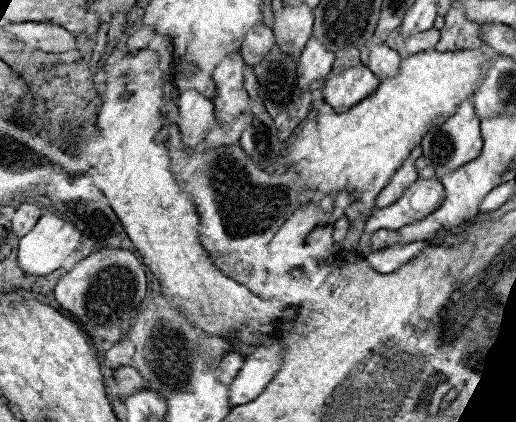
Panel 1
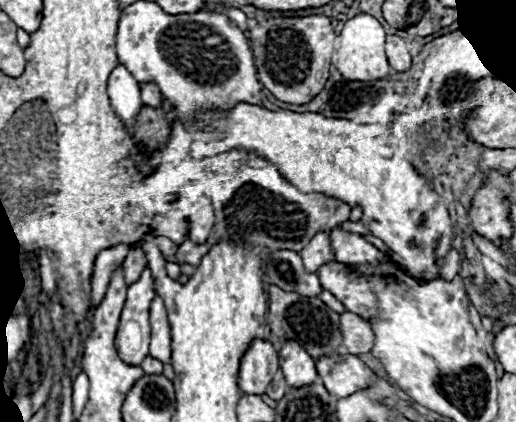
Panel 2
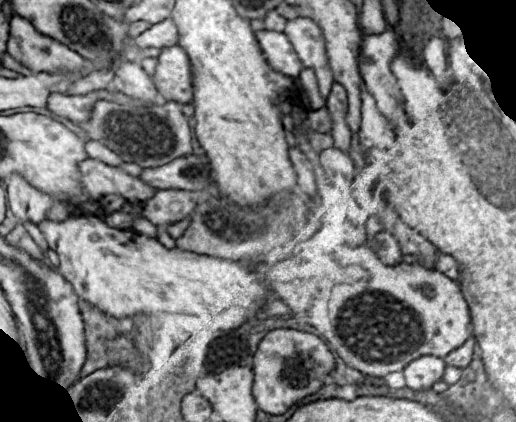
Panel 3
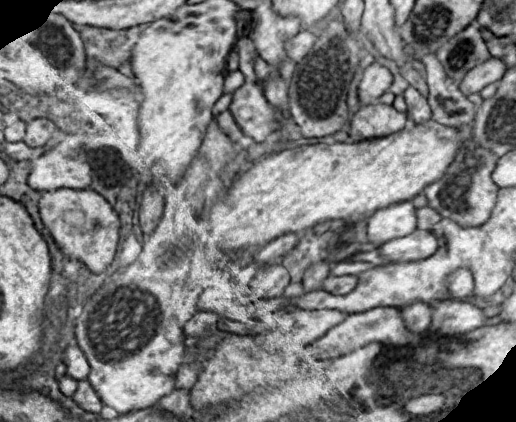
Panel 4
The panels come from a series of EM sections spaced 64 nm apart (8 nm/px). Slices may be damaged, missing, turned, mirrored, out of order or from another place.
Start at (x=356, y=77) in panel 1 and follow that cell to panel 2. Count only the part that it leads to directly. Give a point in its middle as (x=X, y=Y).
(x=259, y=365)

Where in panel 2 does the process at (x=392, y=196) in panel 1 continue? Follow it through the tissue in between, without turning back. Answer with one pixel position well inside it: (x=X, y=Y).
(x=160, y=345)

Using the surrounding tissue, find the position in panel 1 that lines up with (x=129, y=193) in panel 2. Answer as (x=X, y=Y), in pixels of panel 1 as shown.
(x=321, y=303)

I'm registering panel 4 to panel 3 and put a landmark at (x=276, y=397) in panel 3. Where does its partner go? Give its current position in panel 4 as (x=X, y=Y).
(x=53, y=218)

